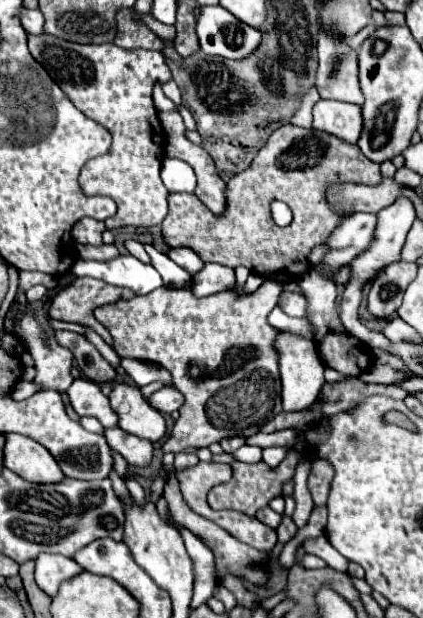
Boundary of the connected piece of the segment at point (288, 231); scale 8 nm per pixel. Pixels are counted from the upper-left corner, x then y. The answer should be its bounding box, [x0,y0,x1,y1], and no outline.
[163,125,381,283]

